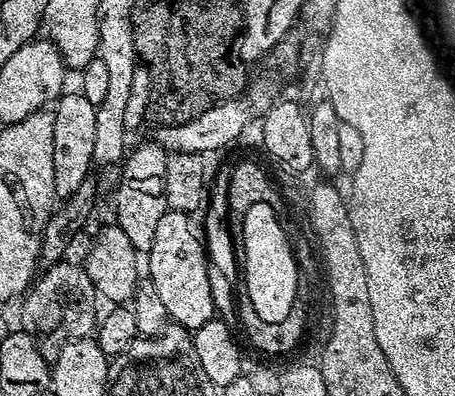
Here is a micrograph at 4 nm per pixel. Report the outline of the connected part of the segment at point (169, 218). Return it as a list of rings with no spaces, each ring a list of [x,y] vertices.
[[[168,210],[157,224],[151,250],[145,255],[145,271],[149,282],[161,296],[168,320],[176,327],[195,332],[205,321],[216,318],[215,291],[211,288],[212,268],[209,266],[207,249],[200,232],[191,224],[192,216],[185,211]]]

